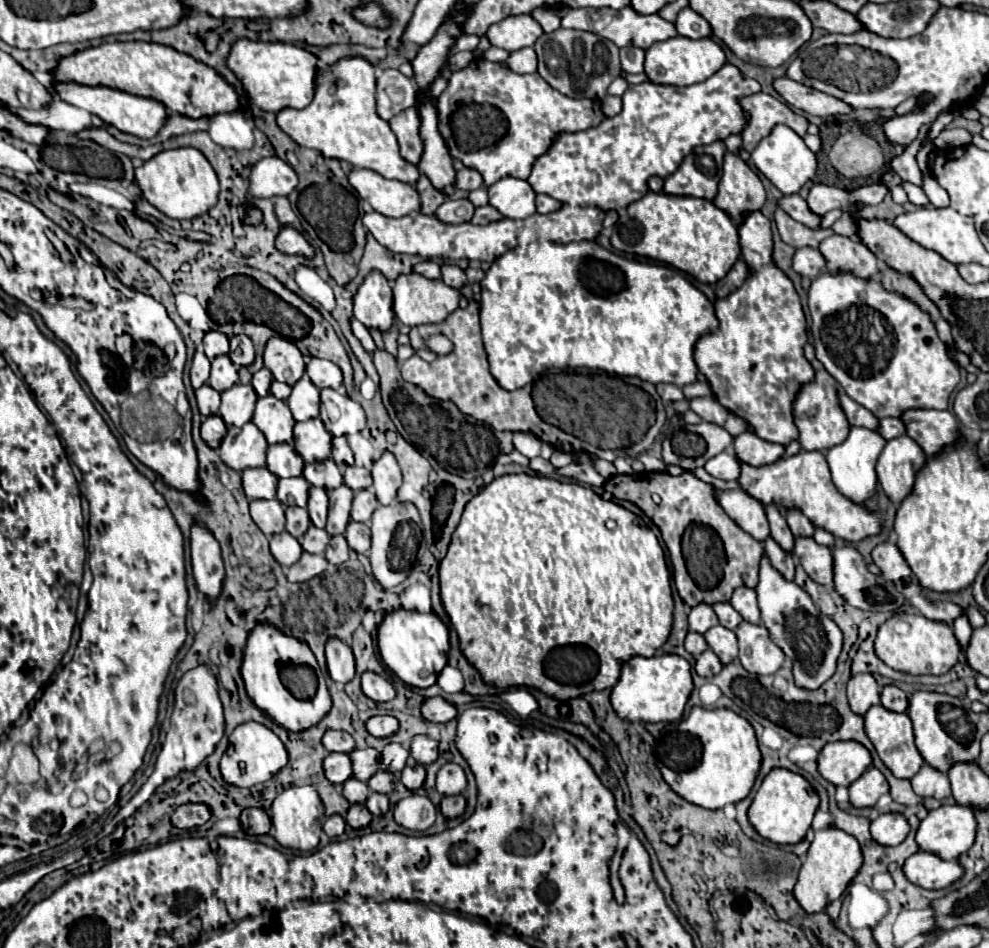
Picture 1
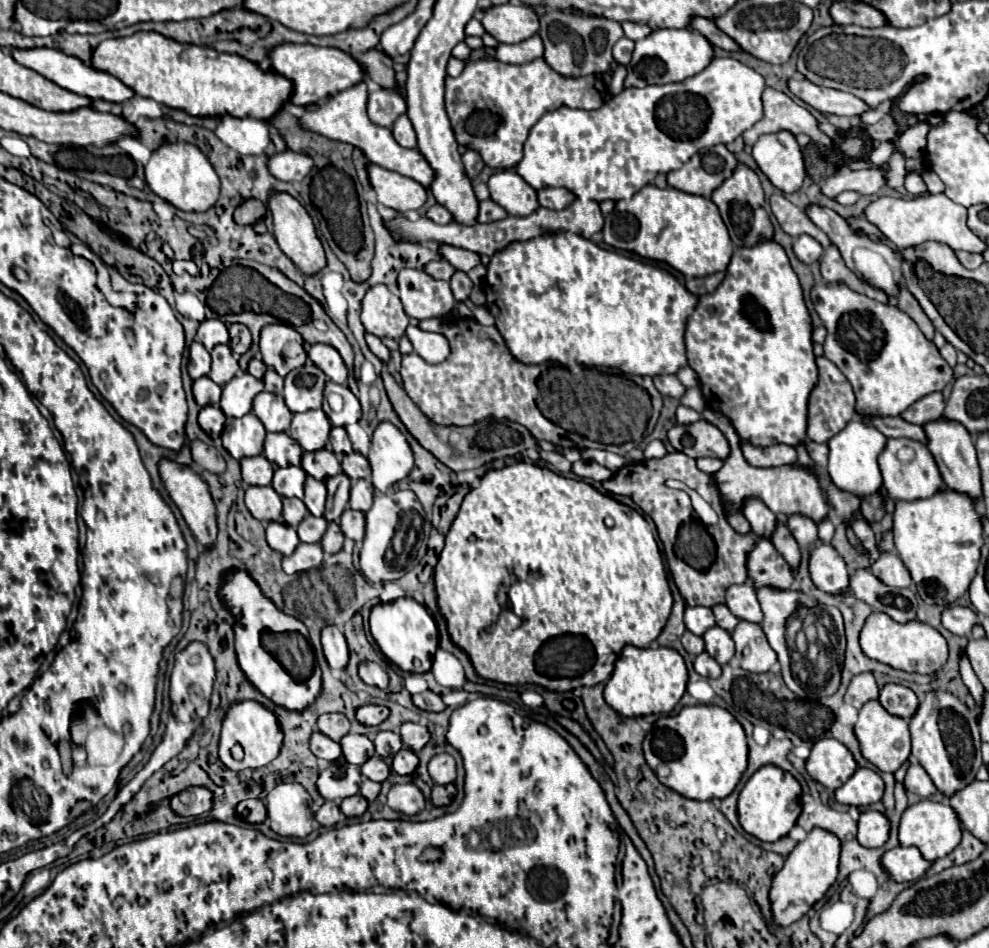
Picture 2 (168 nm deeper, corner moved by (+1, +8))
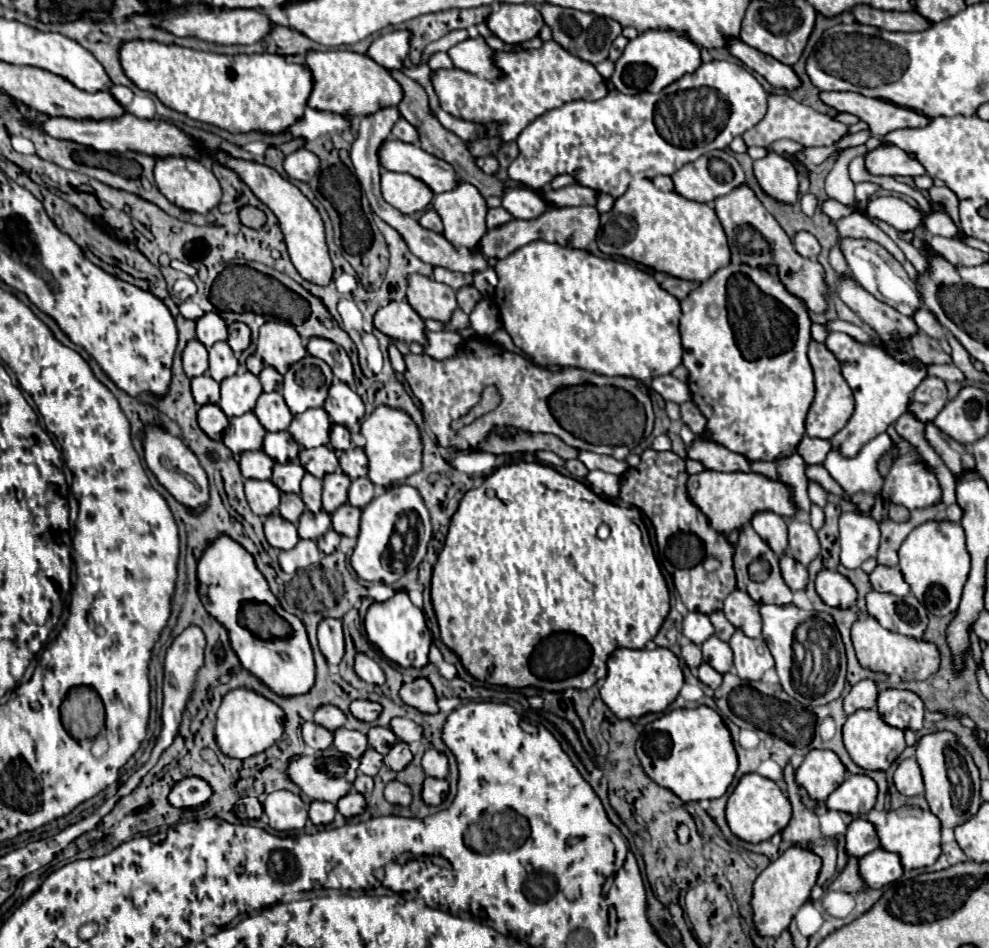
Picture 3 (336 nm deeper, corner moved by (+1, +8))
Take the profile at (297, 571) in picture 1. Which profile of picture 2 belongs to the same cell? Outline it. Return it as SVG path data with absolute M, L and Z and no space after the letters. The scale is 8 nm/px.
M300 543L292 555L284 557L282 569L288 575L300 573L300 571L308 571L308 569L320 567L322 565L322 557L324 557L324 551L322 551L322 547L318 543L314 543L314 545Z

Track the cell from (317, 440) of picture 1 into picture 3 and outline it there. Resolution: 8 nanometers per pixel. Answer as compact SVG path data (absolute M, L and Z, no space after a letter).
M308 409L300 415L294 415L288 433L296 439L298 445L310 449L310 447L320 447L328 445L328 435L330 435L330 417L324 409Z

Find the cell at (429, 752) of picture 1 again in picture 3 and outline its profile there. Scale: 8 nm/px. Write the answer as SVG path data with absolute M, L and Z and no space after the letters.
M394 717L390 721L390 729L404 743L414 743L414 741L420 741L420 737L422 737L422 727L406 717Z

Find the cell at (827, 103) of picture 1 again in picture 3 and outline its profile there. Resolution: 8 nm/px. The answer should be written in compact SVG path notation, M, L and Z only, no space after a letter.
M822 91L820 99L836 111L856 115L870 127L870 133L876 137L884 137L890 131L904 127L924 127L928 123L926 117L914 109L904 109L900 105L892 105L890 101L870 99L860 93Z

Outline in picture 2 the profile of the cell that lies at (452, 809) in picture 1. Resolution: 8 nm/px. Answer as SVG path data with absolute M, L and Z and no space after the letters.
M452 783L450 785L434 785L434 789L432 789L432 803L436 807L450 805L454 795L456 795L456 787Z

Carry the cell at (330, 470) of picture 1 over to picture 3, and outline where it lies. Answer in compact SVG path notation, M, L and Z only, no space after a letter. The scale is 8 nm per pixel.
M330 447L300 449L300 465L314 477L324 477L338 469L338 457Z

